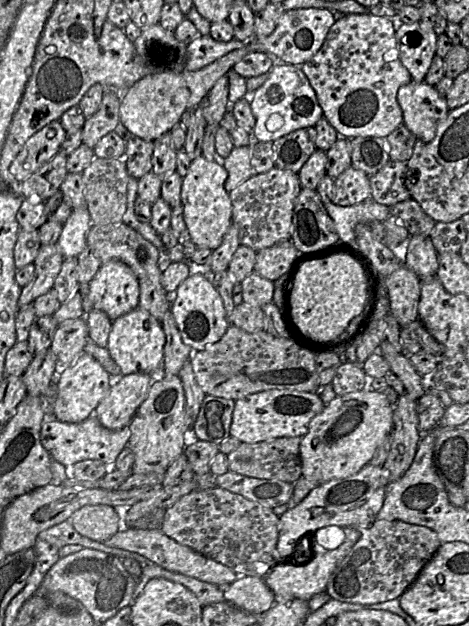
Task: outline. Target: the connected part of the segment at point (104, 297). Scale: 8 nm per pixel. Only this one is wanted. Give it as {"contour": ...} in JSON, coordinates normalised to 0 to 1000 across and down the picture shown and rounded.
{"contour":[[[217,419],[192,449],[190,478],[241,513],[296,489],[294,442],[262,419]]]}

